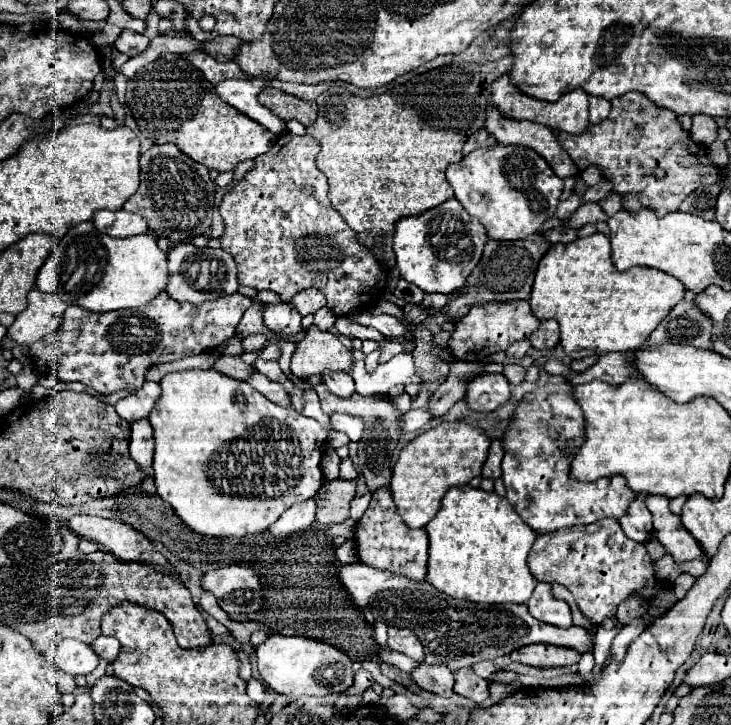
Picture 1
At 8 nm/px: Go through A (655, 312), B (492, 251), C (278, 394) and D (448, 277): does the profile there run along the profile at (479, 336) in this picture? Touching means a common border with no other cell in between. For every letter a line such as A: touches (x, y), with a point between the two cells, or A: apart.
A: touches (532, 312)
B: touches (489, 302)
C: apart
D: apart

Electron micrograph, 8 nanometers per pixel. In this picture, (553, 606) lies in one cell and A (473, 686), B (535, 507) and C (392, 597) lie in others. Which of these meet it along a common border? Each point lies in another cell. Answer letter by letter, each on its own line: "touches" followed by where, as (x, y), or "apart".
A: apart
B: apart
C: touches (543, 621)

